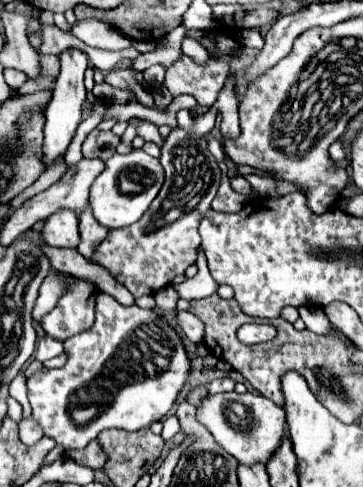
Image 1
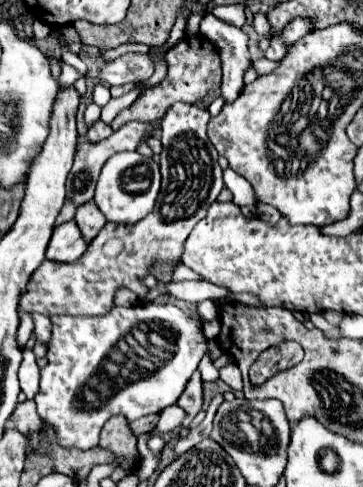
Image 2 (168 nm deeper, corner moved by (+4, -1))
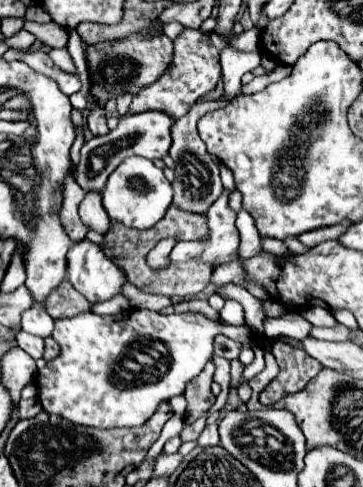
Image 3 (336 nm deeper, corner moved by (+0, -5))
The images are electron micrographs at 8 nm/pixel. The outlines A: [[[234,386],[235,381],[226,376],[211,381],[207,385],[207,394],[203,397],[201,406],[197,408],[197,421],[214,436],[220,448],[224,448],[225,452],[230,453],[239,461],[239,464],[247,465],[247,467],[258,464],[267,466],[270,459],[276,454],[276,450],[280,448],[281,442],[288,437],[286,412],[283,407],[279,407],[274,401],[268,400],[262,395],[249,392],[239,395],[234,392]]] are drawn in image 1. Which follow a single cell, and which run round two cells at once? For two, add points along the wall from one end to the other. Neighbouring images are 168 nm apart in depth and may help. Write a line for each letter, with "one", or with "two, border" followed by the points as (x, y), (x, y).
A: two, border (233, 392), (224, 391), (213, 395), (206, 395)

